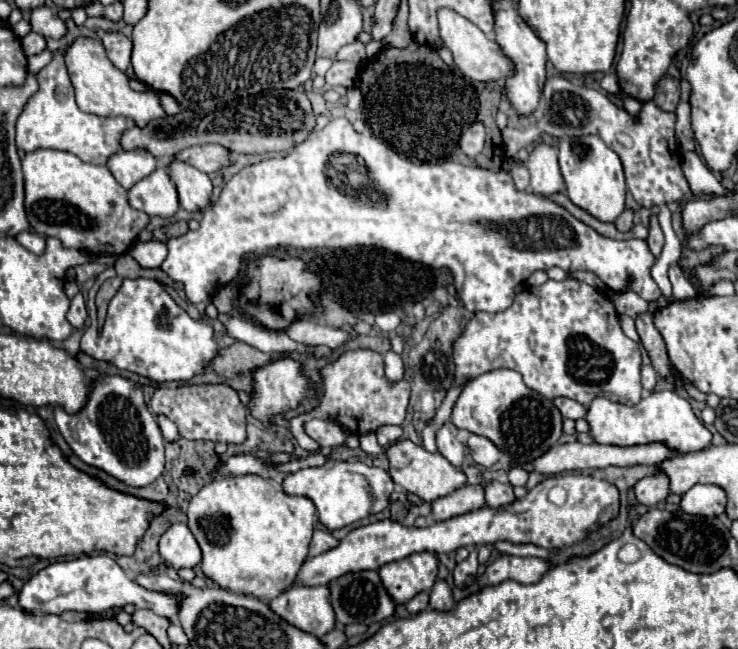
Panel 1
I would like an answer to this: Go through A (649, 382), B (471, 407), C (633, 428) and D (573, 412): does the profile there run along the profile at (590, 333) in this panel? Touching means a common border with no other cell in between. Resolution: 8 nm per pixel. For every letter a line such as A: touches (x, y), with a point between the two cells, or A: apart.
A: touches (640, 379)
B: touches (521, 379)
C: touches (616, 401)
D: touches (571, 399)

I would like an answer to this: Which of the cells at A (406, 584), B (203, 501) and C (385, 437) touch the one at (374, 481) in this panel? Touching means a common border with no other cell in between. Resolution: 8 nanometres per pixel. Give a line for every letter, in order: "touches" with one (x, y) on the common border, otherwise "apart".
A: apart
B: touches (305, 497)
C: apart

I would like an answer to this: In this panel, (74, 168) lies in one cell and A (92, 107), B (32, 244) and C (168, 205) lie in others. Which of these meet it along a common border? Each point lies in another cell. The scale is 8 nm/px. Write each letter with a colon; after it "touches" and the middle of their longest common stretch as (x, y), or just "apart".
A: apart
B: touches (37, 233)
C: touches (134, 207)

